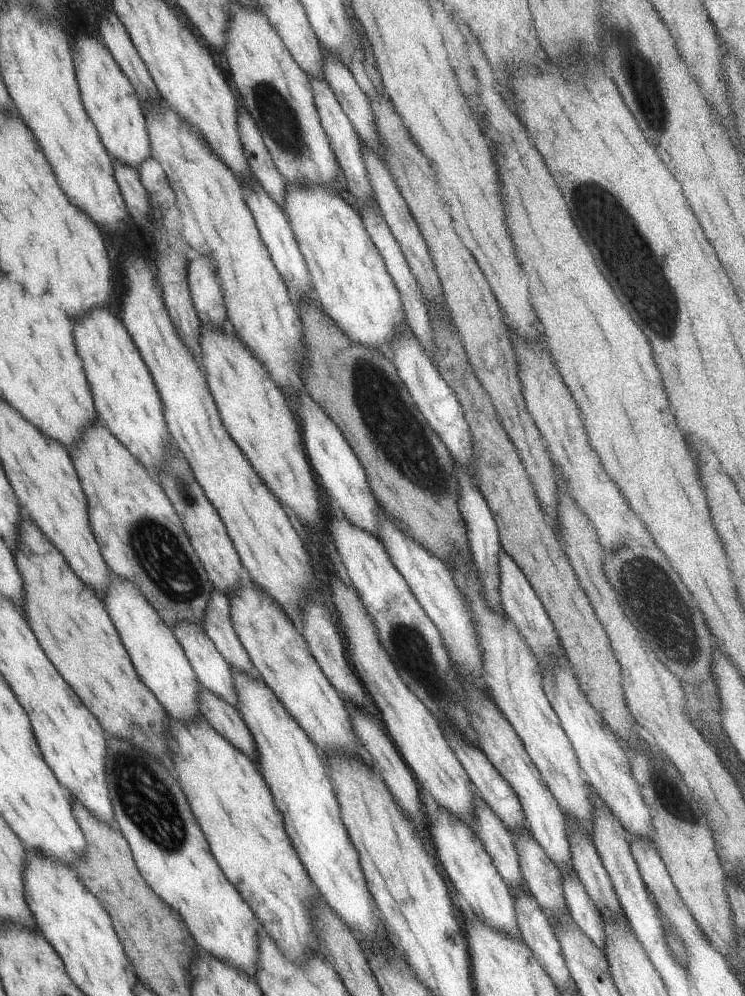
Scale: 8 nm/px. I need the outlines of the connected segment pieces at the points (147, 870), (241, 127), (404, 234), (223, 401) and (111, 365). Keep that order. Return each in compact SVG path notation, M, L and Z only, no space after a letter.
M106 736L106 778L117 828L128 841L136 866L148 886L183 918L200 950L236 967L255 980L255 966L261 924L238 889L226 878L211 853L210 845L190 812L179 780L152 754L130 741Z
M246 107L237 108L237 129L242 141L243 153L246 155L249 170L260 186L282 208L285 199L285 178L280 174L266 148L257 122Z
M364 144L361 146L361 153L365 164L365 172L367 173L373 197L377 203L377 208L384 217L392 234L397 238L398 244L408 261L410 270L415 274L414 278L417 280L417 283L421 288L424 300L428 303L432 303L437 309L441 309L444 307L443 290L441 289L434 261L430 256L427 244L419 231L414 217L411 215L405 200L402 198L402 195L394 182L394 177L389 171L389 167L376 151L369 149Z
M201 324L199 345L208 388L232 440L244 451L272 494L289 506L302 524L324 532L325 518L320 513L314 473L310 472L298 418L288 407L284 391L272 380L263 362L228 325L221 331Z
M96 308L74 322L74 344L83 362L84 372L94 399L98 422L105 427L141 462L150 472L165 463L167 452L174 448L164 418L161 398L150 371L138 352L130 333L118 314L110 314L108 308Z

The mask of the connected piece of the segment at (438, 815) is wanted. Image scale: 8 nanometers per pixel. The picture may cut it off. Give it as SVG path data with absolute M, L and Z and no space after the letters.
M430 805L430 834L436 849L436 860L441 862L444 872L464 897L472 912L488 926L504 931L521 940L514 912L514 901L509 886L504 882L486 852L473 827L460 820L449 810Z

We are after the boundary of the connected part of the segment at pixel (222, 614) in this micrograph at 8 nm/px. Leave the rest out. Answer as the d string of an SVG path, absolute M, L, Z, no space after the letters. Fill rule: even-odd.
M216 587L211 592L203 614L202 627L232 670L246 671L254 677L254 667L232 624L229 598Z

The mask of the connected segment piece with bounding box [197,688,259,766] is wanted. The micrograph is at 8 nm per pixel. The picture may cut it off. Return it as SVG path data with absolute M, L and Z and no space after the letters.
M202 688L197 698L197 705L200 716L206 719L218 734L228 739L228 742L240 749L240 752L247 754L259 766L255 742L236 707L208 689Z

